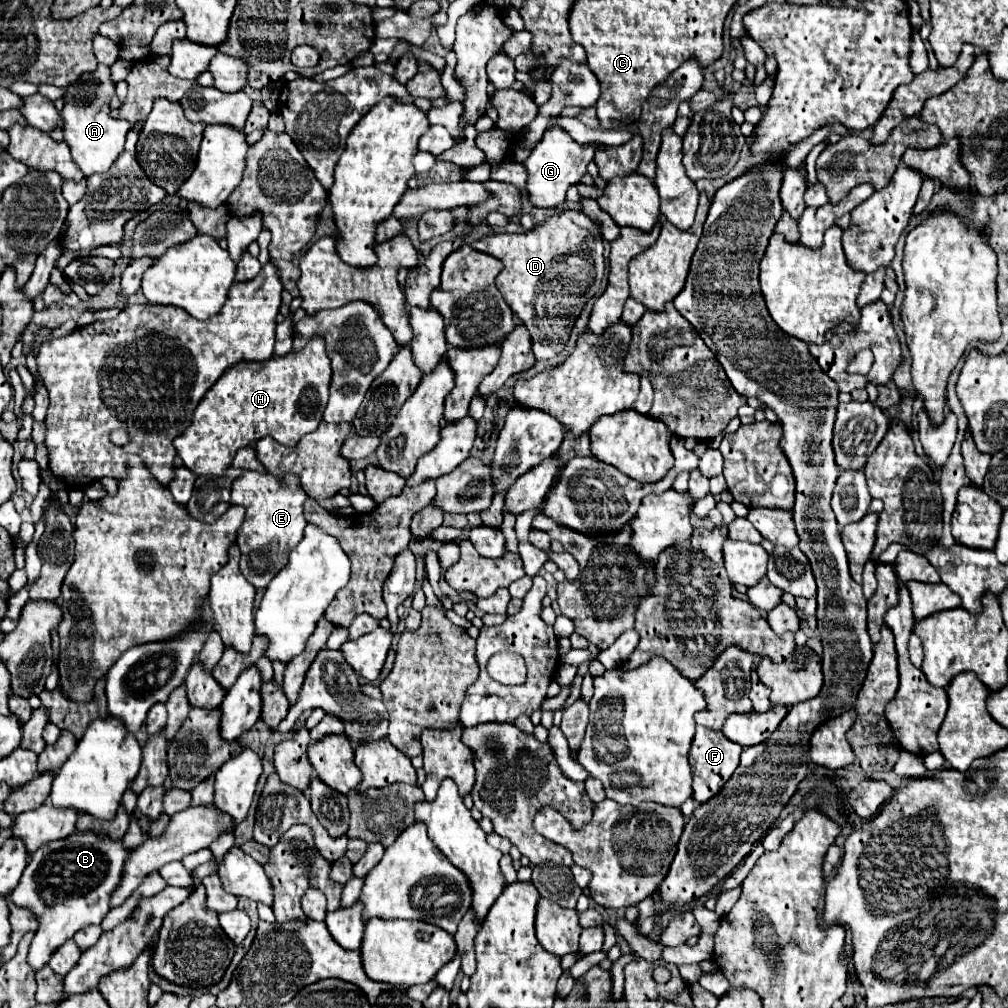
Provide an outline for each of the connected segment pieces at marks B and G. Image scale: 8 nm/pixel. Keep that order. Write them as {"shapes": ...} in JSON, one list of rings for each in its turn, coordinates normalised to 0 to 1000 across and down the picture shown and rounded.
{"shapes":[[[[90,824],[72,826],[63,834],[53,834],[35,844],[23,864],[19,878],[13,882],[11,892],[35,904],[39,912],[39,924],[29,941],[31,961],[41,963],[55,941],[68,934],[76,924],[86,918],[100,918],[108,904],[108,892],[120,874],[122,856],[128,842],[120,834],[108,830],[98,830]]],[[[547,126],[541,130],[539,138],[533,142],[533,146],[527,150],[523,160],[519,160],[523,168],[523,193],[529,205],[535,207],[551,207],[559,201],[563,188],[566,184],[574,184],[576,176],[580,174],[582,162],[588,160],[590,148],[574,144],[566,138],[563,130],[557,126]]]]}

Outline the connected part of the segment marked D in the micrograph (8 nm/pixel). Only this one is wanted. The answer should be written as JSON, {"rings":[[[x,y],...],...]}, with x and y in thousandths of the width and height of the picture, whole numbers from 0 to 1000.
{"rings":[[[559,209],[551,215],[547,215],[543,221],[535,223],[531,229],[521,233],[485,233],[473,239],[465,241],[471,249],[483,251],[499,261],[499,269],[493,273],[491,281],[497,289],[499,297],[507,305],[509,313],[517,318],[517,322],[523,324],[529,340],[529,352],[533,358],[547,356],[553,350],[559,348],[559,344],[564,338],[566,326],[570,322],[570,316],[578,309],[580,301],[594,289],[600,269],[600,257],[598,257],[598,239],[596,239],[596,227],[592,221],[588,221],[580,211],[572,209]]]}

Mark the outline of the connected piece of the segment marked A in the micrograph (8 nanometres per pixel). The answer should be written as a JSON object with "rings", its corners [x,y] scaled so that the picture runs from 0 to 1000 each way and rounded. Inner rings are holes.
{"rings":[[[100,63],[92,74],[84,76],[84,80],[68,84],[64,88],[66,88],[66,96],[61,114],[64,118],[63,132],[64,132],[64,142],[70,148],[70,156],[74,158],[82,174],[108,170],[112,160],[122,152],[124,134],[128,130],[126,120],[110,116],[108,98],[114,92],[114,86],[108,78],[108,66]]]}

